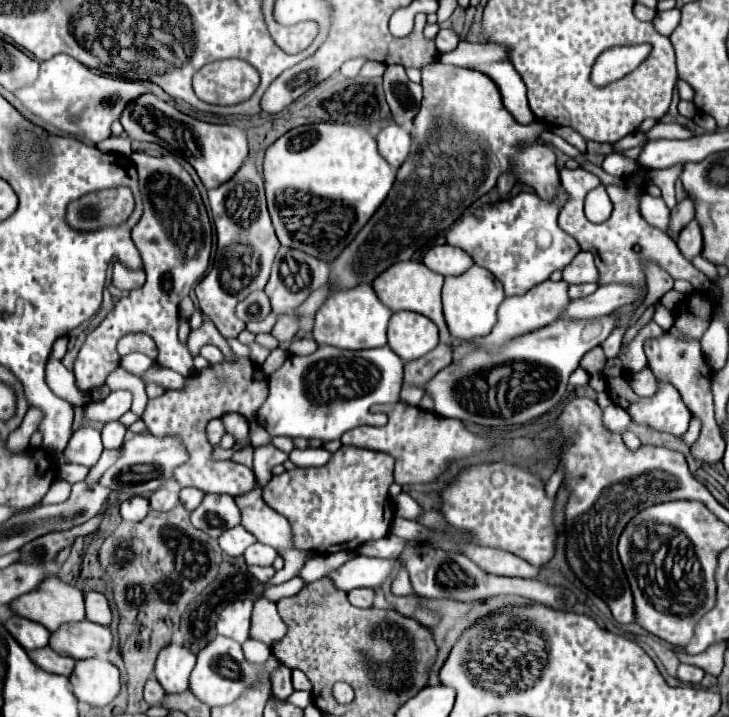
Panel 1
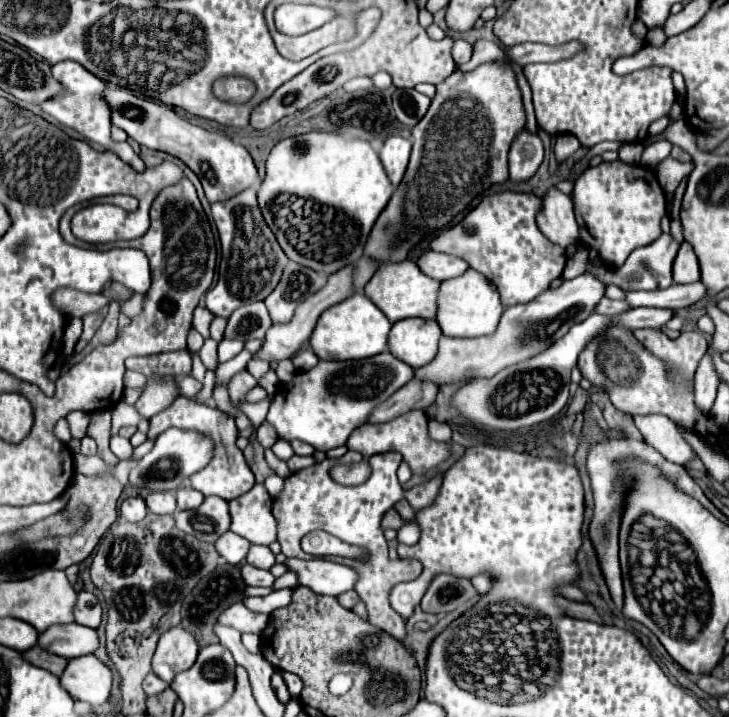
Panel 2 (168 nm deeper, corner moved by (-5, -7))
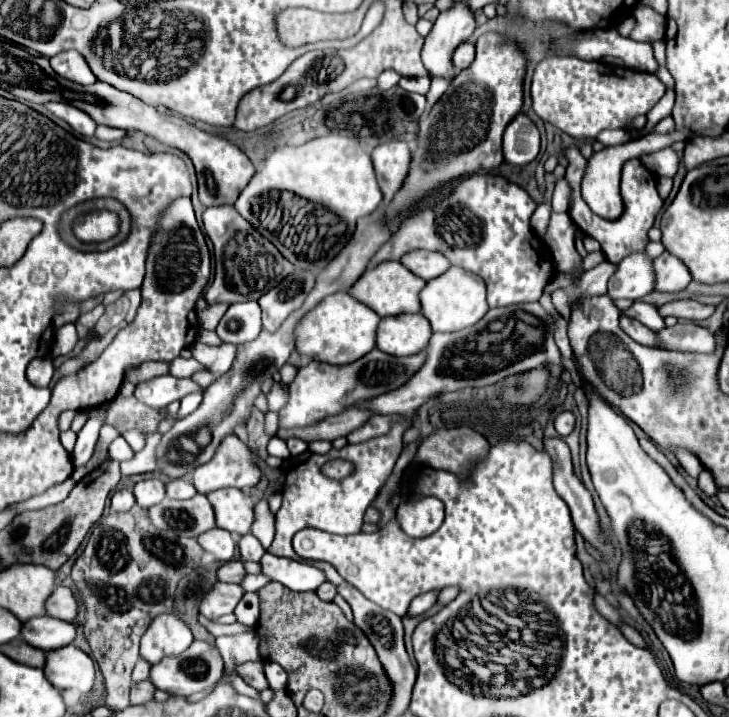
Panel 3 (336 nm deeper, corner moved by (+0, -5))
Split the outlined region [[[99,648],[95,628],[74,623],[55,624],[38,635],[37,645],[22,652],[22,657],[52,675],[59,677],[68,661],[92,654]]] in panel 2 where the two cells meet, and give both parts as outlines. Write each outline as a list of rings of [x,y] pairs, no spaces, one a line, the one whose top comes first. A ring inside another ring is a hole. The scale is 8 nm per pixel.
[[[74,621],[52,625],[45,632],[39,633],[37,645],[50,654],[63,656],[70,661],[92,654],[99,648],[99,640],[95,628],[78,625]]]
[[[39,645],[33,646],[33,648],[28,648],[28,650],[22,652],[22,657],[43,670],[47,670],[52,675],[59,677],[62,672],[65,672],[65,668],[68,665],[68,661],[63,656],[56,656],[55,654],[50,654],[46,652]]]

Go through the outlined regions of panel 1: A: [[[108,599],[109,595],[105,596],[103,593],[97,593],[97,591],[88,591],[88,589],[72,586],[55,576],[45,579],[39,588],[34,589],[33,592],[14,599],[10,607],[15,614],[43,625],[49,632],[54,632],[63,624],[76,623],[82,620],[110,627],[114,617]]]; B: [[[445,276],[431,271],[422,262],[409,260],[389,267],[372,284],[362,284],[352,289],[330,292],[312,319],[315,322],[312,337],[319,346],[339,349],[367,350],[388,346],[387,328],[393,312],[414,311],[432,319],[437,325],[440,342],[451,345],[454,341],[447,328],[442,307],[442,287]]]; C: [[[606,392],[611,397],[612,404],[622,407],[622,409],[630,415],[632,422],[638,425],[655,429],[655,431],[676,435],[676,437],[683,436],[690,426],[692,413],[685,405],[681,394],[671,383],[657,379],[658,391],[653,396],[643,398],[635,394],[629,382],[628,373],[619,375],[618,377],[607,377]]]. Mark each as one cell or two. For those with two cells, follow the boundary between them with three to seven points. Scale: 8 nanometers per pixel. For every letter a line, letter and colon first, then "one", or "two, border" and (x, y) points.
A: two, border (85, 590), (83, 594), (86, 619)
B: two, border (372, 284), (376, 296), (394, 311)
C: one

